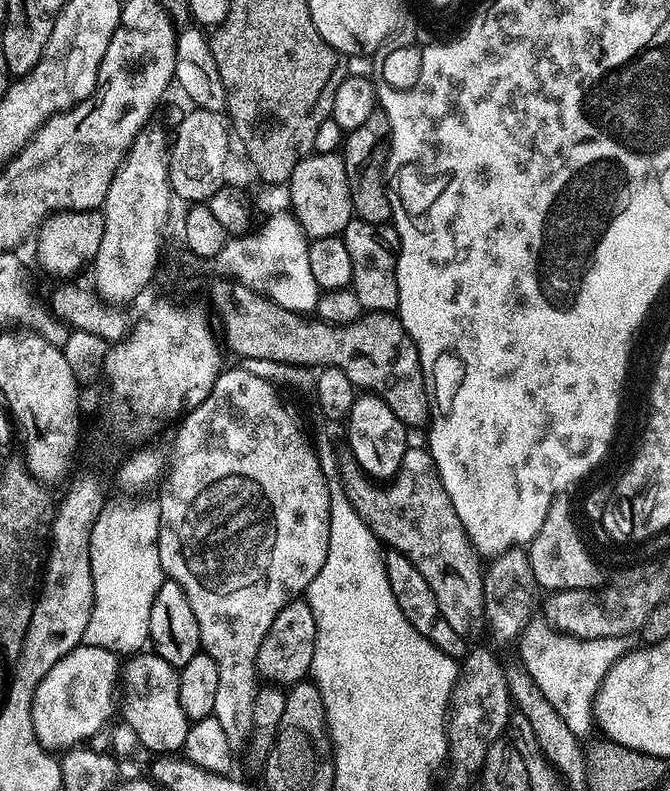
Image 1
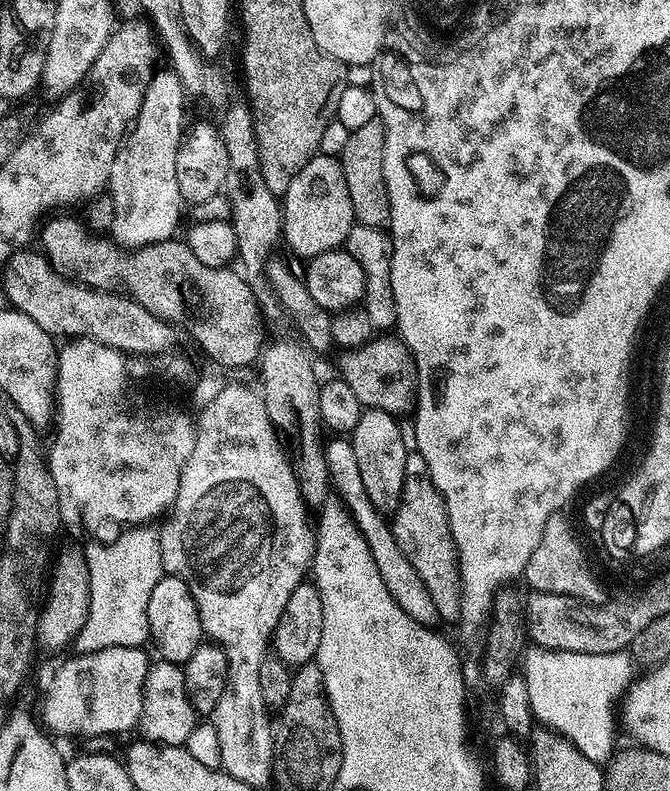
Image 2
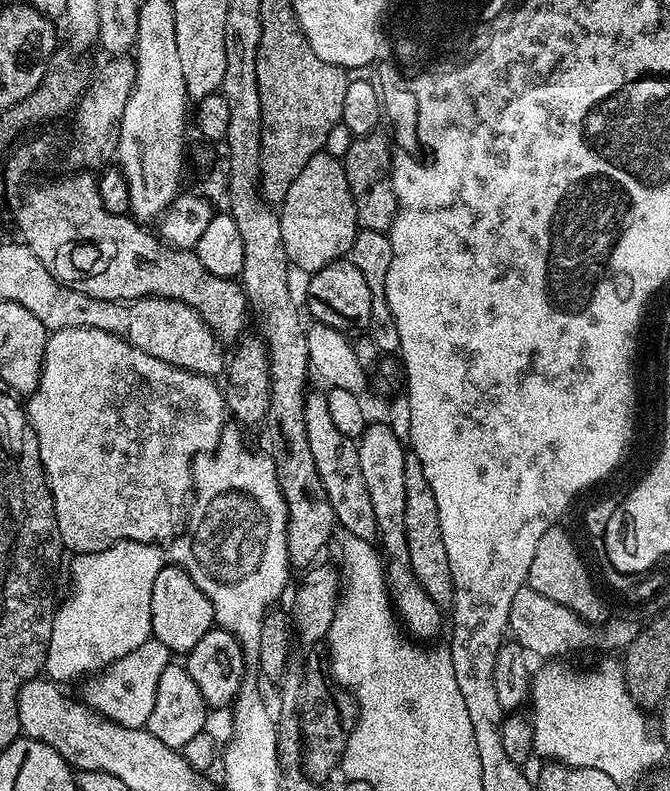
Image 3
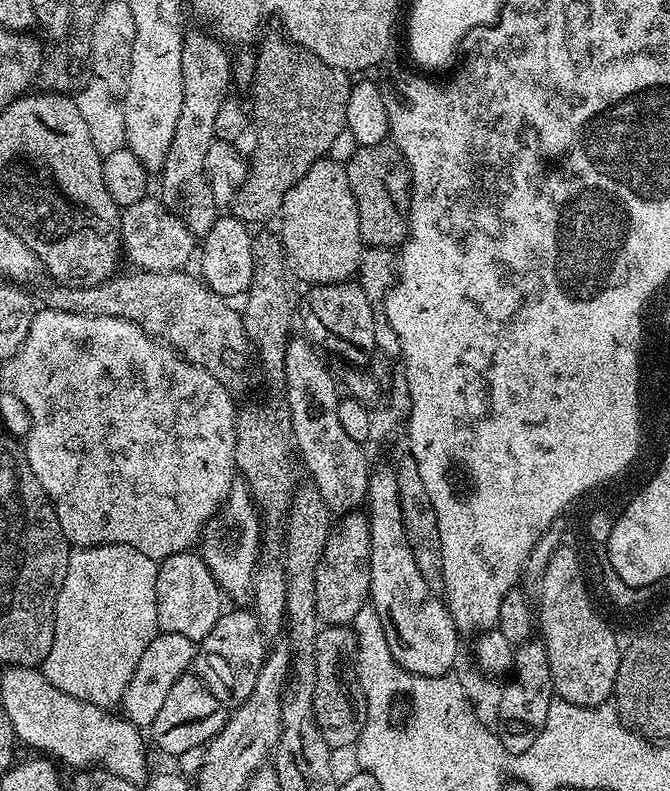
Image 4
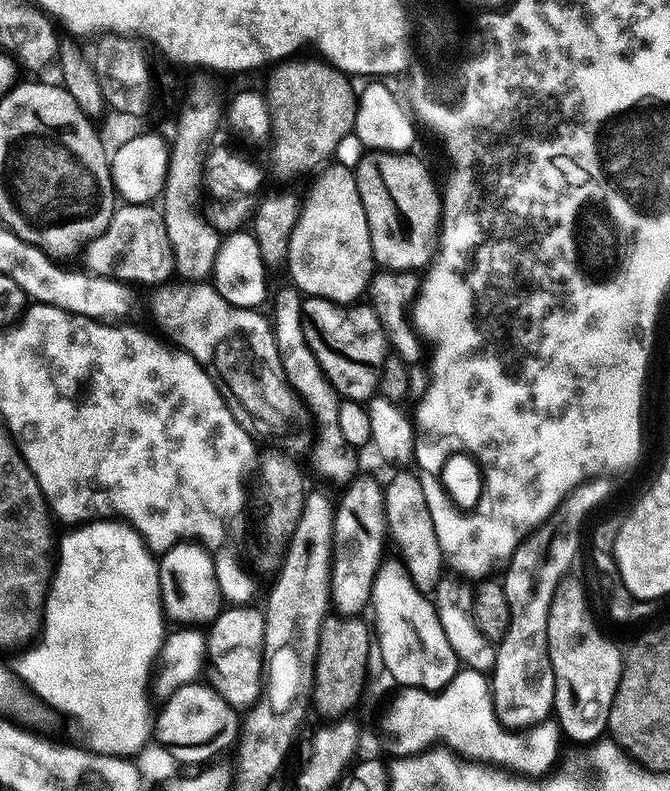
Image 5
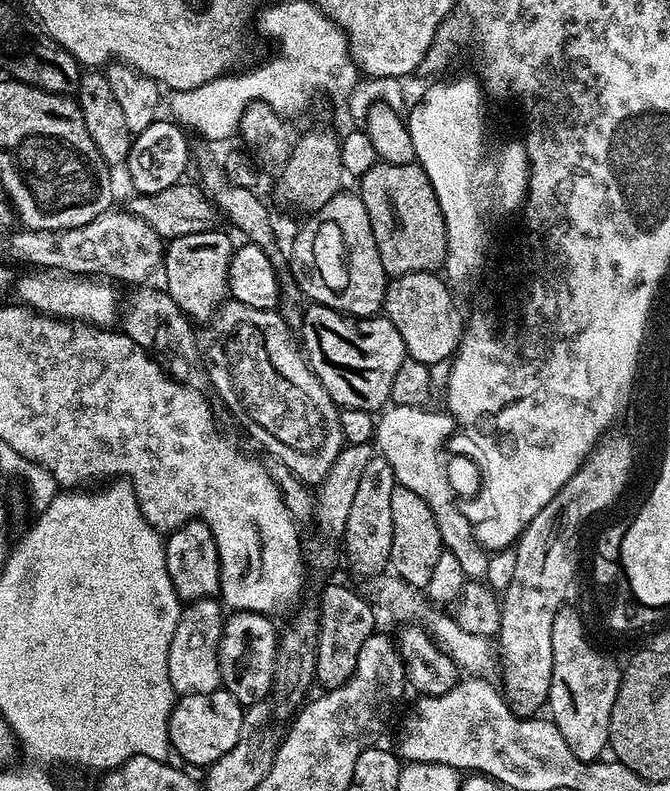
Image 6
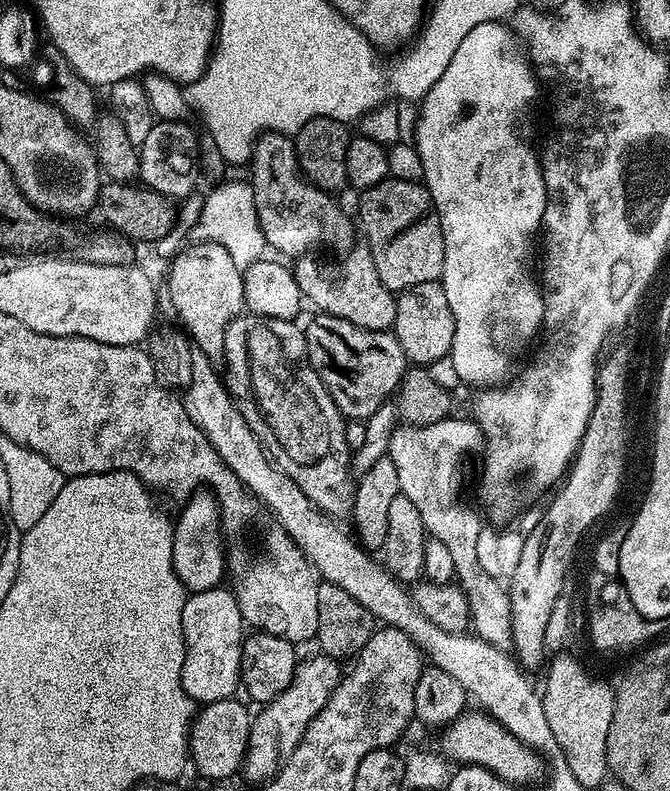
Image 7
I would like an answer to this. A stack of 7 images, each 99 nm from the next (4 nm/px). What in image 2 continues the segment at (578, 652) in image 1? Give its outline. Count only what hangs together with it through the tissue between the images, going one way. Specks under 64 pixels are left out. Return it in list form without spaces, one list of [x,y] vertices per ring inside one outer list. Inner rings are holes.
[[[529,647],[522,656],[522,668],[528,681],[528,692],[534,697],[534,716],[545,728],[554,728],[574,745],[586,758],[597,762],[607,761],[614,751],[612,735],[618,732],[618,720],[612,717],[612,703],[619,701],[634,678],[631,651],[610,654],[578,654],[549,648]]]

